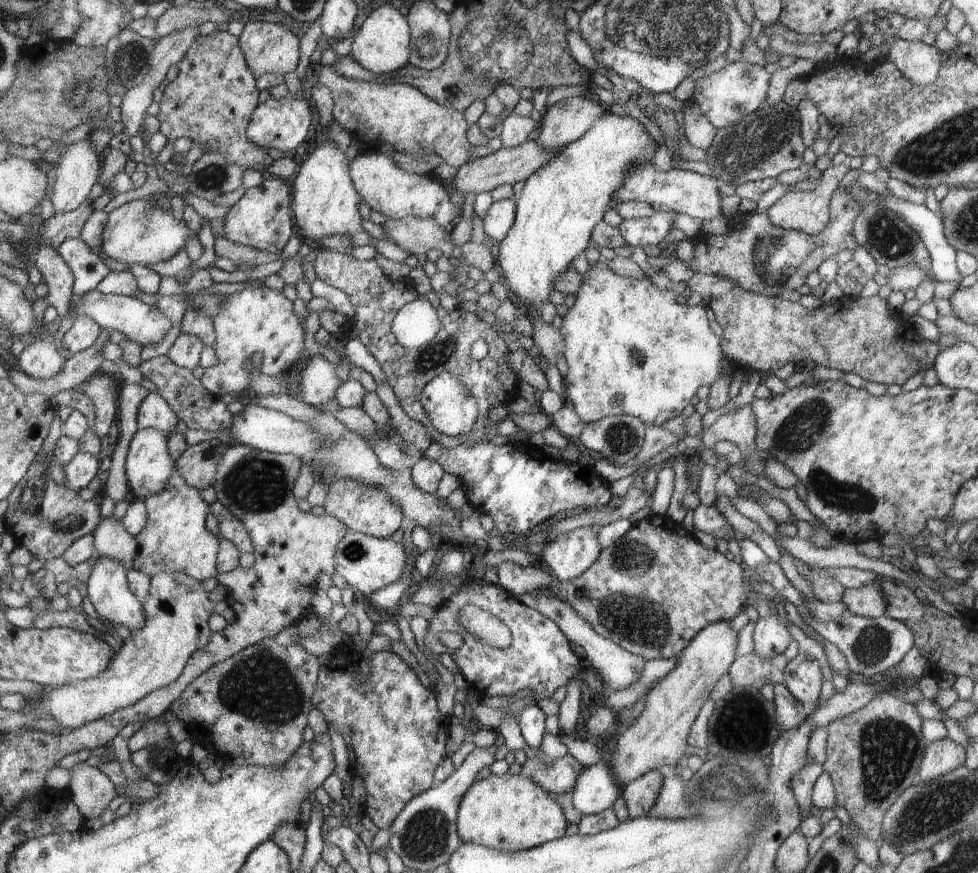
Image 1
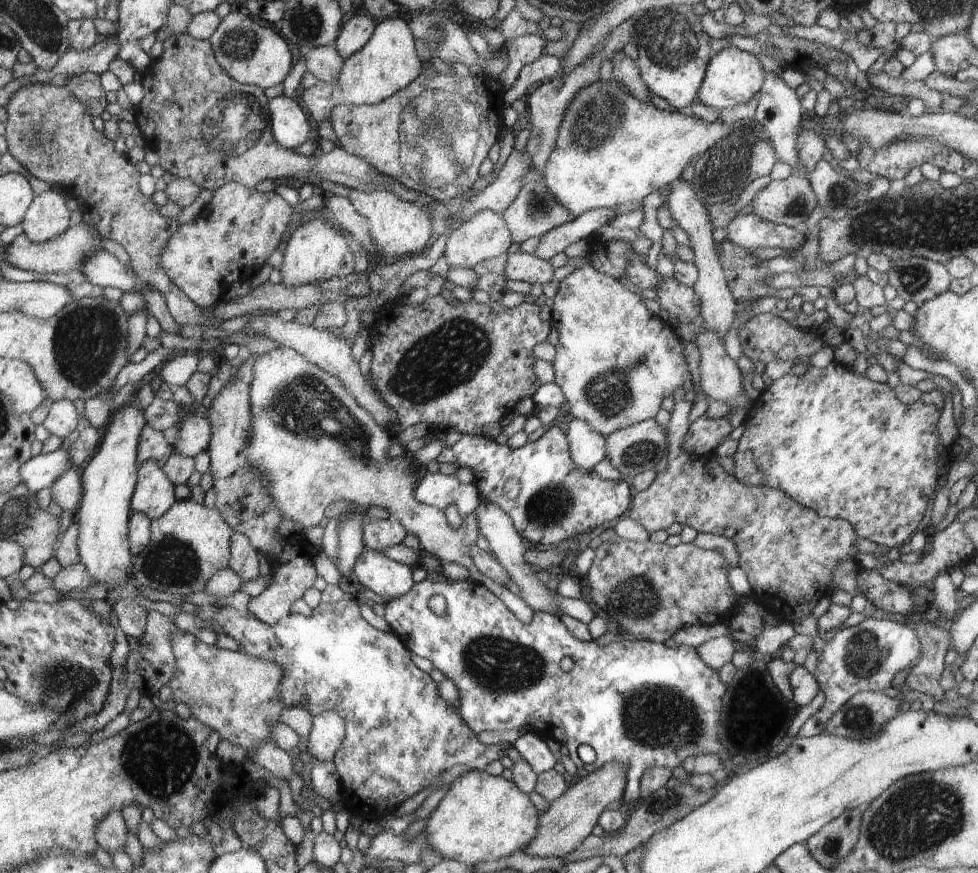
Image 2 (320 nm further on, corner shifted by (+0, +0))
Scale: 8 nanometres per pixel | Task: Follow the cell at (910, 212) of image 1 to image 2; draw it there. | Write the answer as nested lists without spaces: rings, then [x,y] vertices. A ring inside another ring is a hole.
[[[766,72],[763,78],[762,88],[759,90],[759,102],[754,118],[762,126],[764,132],[768,135],[777,154],[777,160],[789,164],[793,170],[799,163],[796,143],[797,136],[800,134],[800,123],[804,118],[804,109],[800,106],[800,101],[796,91],[772,72]]]

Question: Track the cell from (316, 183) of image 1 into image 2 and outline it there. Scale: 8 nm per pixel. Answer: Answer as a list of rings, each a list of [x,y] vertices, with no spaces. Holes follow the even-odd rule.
[[[322,219],[306,222],[296,228],[283,250],[284,259],[279,268],[282,273],[281,283],[287,287],[309,284],[323,286],[327,279],[344,278],[354,272],[354,254],[340,233]]]

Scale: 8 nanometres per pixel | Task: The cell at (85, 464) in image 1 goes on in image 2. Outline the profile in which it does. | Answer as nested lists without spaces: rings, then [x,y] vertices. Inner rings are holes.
[[[62,448],[49,454],[40,454],[29,458],[19,470],[21,483],[32,493],[37,493],[52,484],[71,466],[69,454]]]

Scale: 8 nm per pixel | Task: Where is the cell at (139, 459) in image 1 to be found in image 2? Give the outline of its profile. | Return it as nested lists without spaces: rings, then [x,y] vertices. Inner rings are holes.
[[[156,461],[138,467],[138,486],[131,498],[132,510],[144,513],[151,521],[160,518],[175,502],[175,486]]]

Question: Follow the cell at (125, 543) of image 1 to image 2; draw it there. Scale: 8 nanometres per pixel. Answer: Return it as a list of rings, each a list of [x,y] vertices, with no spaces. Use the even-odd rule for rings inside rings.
[[[70,467],[65,470],[47,487],[50,488],[51,501],[58,503],[63,511],[65,509],[75,511],[79,507],[83,488],[80,471],[76,468]]]

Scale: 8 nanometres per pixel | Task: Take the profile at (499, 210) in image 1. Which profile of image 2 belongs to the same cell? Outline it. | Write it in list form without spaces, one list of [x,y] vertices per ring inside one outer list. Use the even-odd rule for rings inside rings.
[[[484,209],[449,234],[443,255],[450,268],[473,268],[479,262],[508,254],[513,238],[502,215]]]

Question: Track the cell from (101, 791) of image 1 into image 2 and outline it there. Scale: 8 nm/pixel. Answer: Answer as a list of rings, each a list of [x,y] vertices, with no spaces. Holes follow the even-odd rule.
[[[121,811],[108,813],[100,822],[96,832],[98,845],[104,848],[112,857],[118,850],[124,850],[129,830],[126,828]]]

